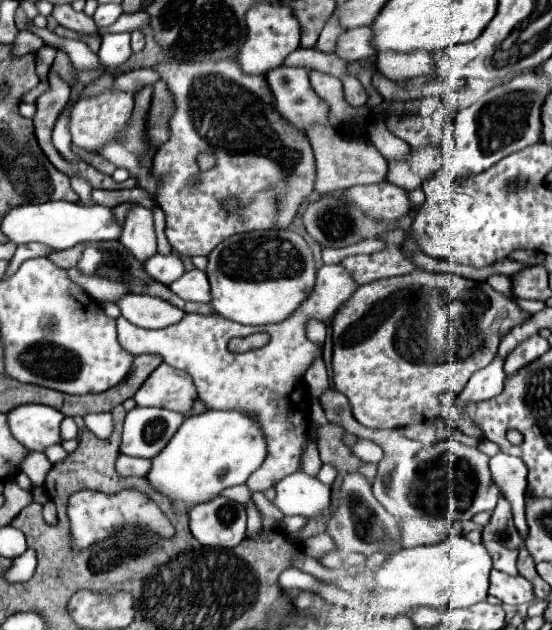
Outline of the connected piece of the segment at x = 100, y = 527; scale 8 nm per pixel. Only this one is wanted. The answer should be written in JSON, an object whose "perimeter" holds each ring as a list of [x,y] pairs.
{"perimeter":[[[90,489],[74,493],[68,503],[68,517],[70,517],[72,545],[76,549],[86,549],[88,545],[96,541],[106,539],[122,525],[140,525],[140,527],[156,531],[162,537],[172,537],[172,525],[166,519],[166,515],[158,509],[158,505],[154,501],[148,501],[148,497],[144,497],[142,493],[132,491],[132,489],[124,489],[116,495],[106,495],[106,493],[90,491]]]}

